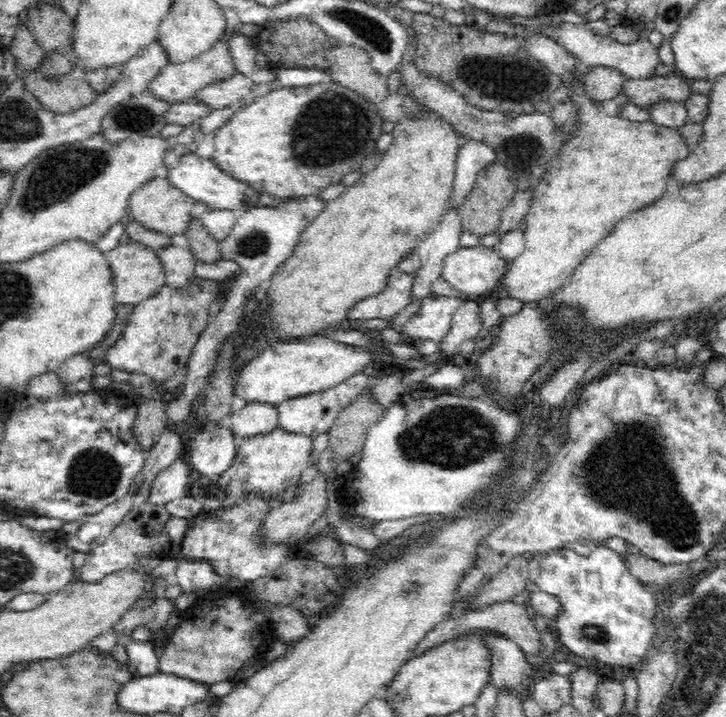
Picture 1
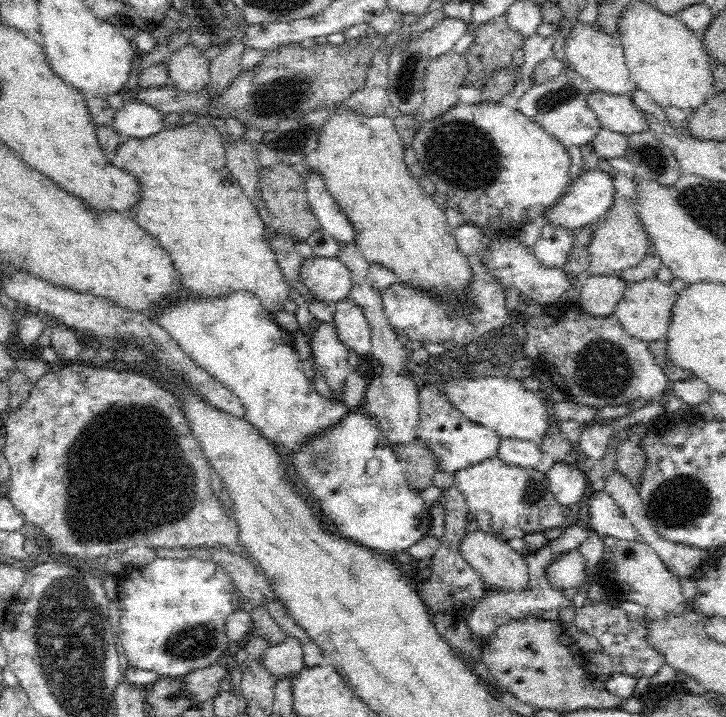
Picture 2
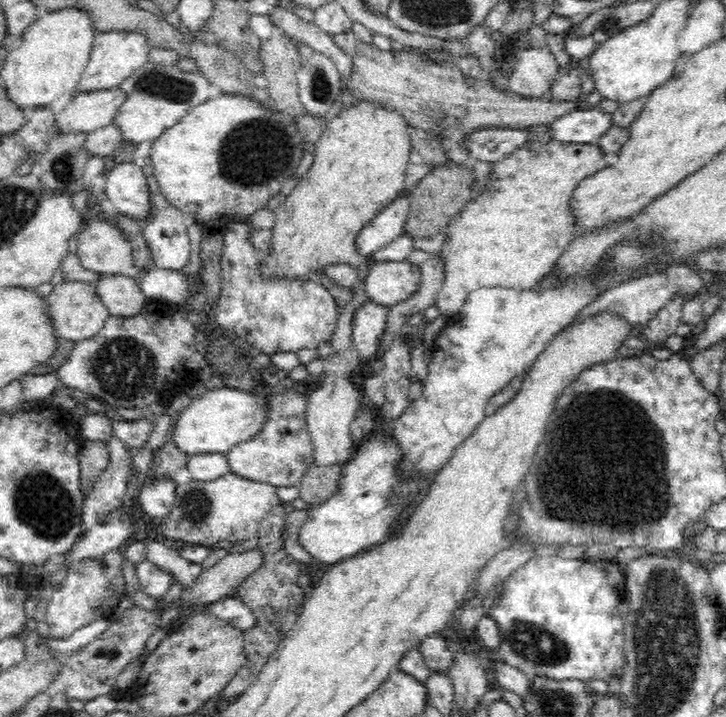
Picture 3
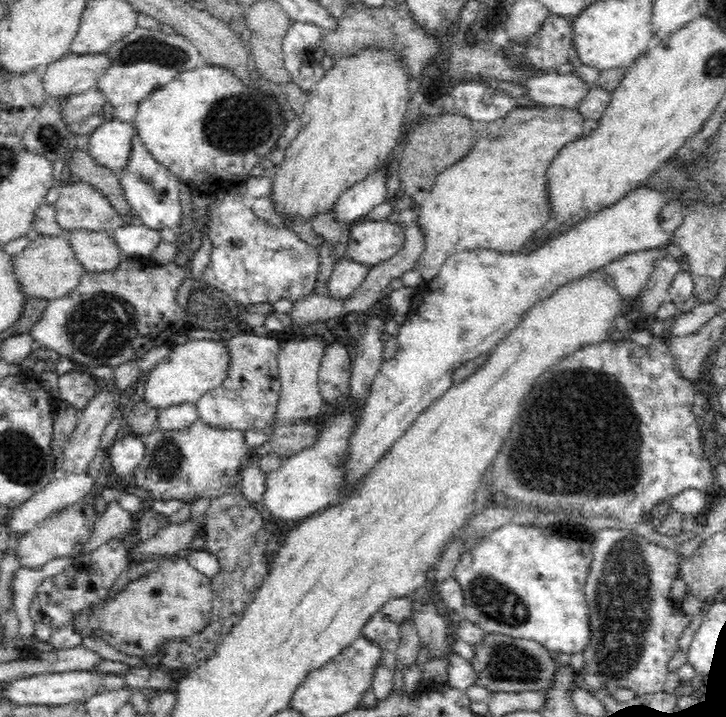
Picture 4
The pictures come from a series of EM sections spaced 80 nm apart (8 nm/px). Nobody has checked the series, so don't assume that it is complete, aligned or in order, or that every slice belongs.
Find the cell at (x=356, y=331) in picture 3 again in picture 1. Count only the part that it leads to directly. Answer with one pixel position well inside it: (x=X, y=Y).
(x=433, y=319)

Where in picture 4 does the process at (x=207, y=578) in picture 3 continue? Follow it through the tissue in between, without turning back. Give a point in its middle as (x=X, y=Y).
(x=171, y=540)

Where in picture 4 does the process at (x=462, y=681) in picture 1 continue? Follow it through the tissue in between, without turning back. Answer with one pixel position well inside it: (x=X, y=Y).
(x=335, y=687)

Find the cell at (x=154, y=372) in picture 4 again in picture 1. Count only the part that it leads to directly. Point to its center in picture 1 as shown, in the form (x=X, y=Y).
(x=289, y=369)

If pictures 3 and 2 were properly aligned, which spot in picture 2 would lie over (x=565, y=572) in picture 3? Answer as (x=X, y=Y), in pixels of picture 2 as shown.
(x=169, y=570)

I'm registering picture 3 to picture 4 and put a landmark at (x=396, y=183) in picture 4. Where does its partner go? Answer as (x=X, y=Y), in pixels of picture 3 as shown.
(x=405, y=223)

